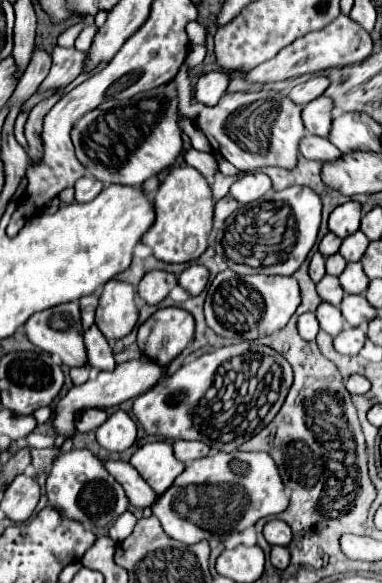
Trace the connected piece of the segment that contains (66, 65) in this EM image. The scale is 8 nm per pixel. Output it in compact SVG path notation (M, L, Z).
M55 46L51 52L51 58L53 58L51 70L49 70L47 78L41 82L41 86L37 88L37 94L69 86L85 70L87 52L81 52L77 48Z

